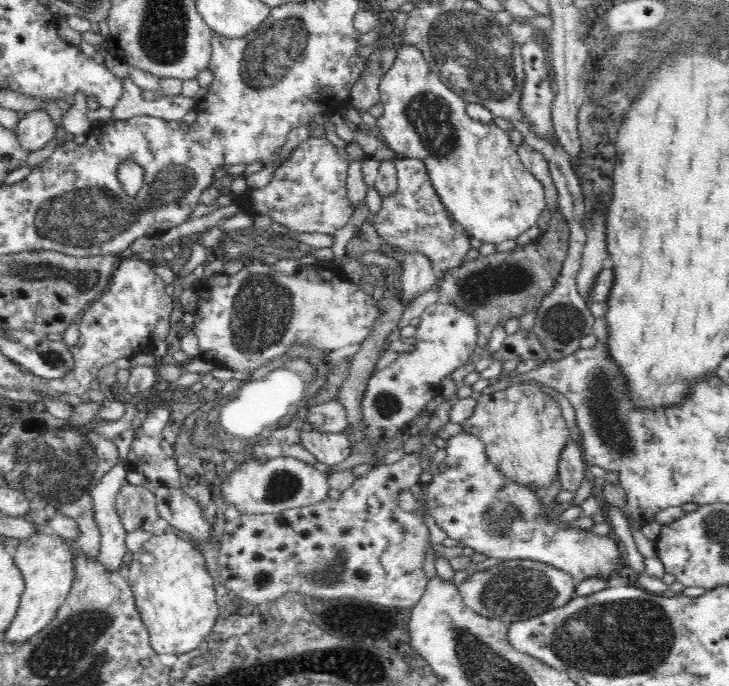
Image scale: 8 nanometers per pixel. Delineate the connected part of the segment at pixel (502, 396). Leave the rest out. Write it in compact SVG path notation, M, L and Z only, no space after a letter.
M529 381L513 383L504 390L498 390L488 395L477 395L476 406L472 416L462 423L462 431L476 435L486 443L486 455L506 477L520 485L530 485L544 496L545 490L558 474L558 461L564 445L570 440L566 420L558 402L542 389L530 384Z

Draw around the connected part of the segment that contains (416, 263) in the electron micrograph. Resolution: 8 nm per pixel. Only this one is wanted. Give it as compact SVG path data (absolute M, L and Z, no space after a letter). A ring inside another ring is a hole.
M420 253L398 254L402 258L400 270L400 299L403 306L408 308L415 298L422 296L434 286L438 273L428 261L428 258Z

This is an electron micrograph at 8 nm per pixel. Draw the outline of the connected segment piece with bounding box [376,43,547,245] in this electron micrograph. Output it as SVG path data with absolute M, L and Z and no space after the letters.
M411 44L398 45L397 57L392 68L379 82L380 101L383 104L382 116L376 118L377 134L395 154L422 160L430 181L434 185L441 202L458 222L466 235L484 243L498 245L505 240L518 240L521 235L537 226L537 220L546 208L546 198L542 182L522 165L517 146L513 145L506 131L496 123L484 124L466 113L468 101L450 90L436 74L431 72L429 62L422 51Z

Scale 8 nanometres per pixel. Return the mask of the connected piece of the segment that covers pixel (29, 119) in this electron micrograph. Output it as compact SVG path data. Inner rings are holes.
M44 110L30 111L19 115L17 136L26 151L42 150L56 134L57 124Z

